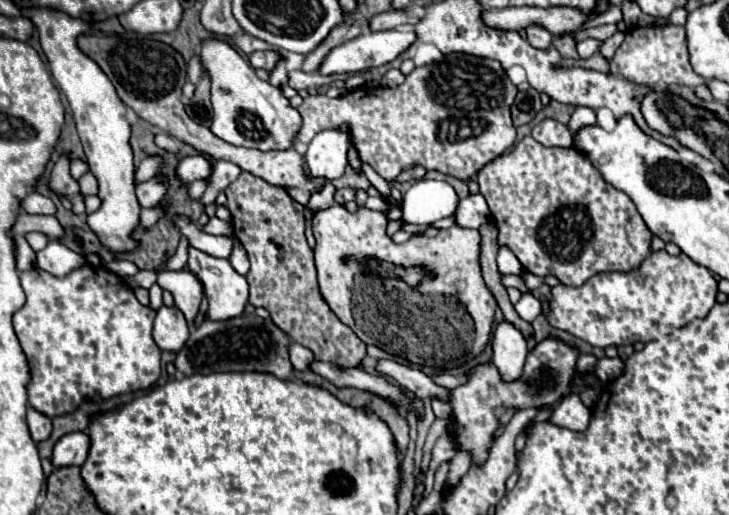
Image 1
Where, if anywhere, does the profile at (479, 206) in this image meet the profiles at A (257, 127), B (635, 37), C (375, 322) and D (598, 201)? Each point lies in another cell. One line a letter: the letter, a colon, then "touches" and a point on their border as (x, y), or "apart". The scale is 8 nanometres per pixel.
A: apart
B: apart
C: touches (465, 227)
D: touches (486, 204)

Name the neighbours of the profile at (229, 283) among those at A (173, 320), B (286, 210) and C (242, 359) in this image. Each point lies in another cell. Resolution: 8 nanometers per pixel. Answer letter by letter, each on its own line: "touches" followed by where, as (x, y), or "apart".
A: apart
B: touches (249, 288)
C: touches (226, 319)

